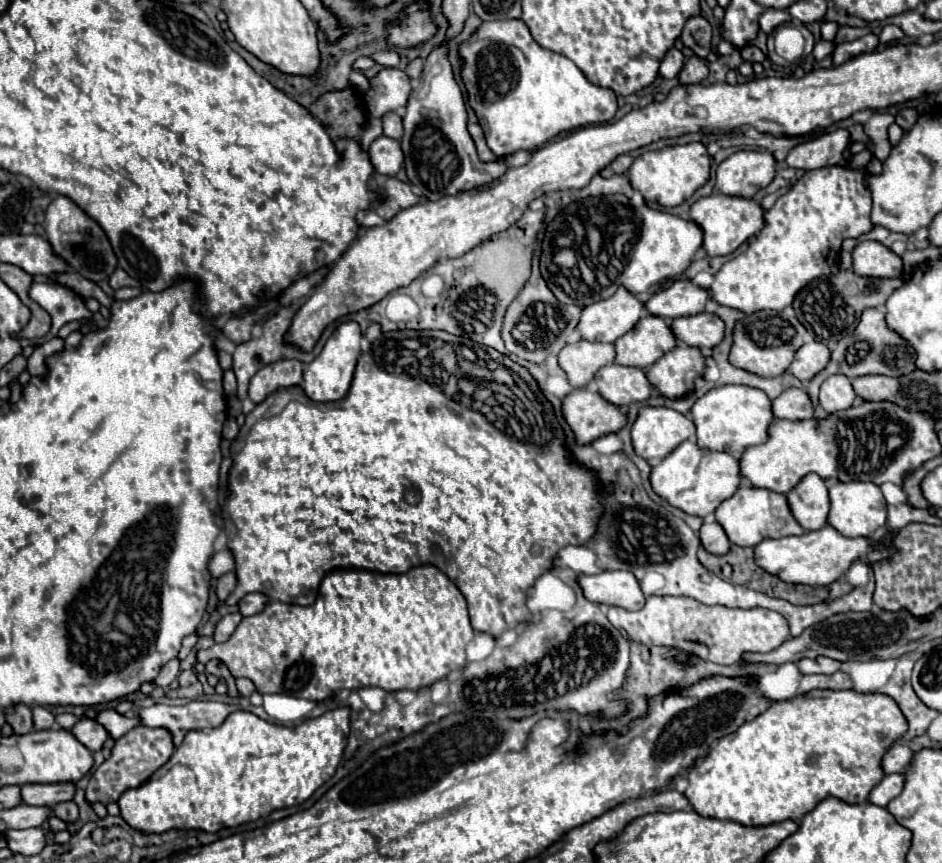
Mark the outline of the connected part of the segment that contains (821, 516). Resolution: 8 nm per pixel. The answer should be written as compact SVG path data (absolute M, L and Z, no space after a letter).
M816 473L804 475L804 479L800 479L800 483L786 493L786 499L794 519L806 531L816 531L826 525L830 499L824 479L820 479Z

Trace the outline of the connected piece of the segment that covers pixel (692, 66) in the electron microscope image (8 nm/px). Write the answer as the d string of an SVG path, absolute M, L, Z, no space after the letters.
M692 55L690 59L686 59L682 71L680 71L680 83L682 85L690 85L690 83L700 83L708 77L708 67L706 61L702 61L700 57Z

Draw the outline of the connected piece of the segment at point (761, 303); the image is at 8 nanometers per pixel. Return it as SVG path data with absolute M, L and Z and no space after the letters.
M822 167L814 171L806 171L804 177L786 193L782 195L772 209L764 215L762 231L748 243L748 249L728 263L714 275L714 283L708 289L710 297L730 309L738 309L742 313L756 313L762 309L782 311L788 307L796 293L816 277L830 275L834 271L842 239L858 237L868 233L874 225L870 221L872 197L864 185L864 171L856 171L850 167Z

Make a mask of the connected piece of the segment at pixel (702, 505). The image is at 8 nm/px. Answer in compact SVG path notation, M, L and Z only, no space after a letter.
M694 439L680 443L674 451L670 451L650 473L652 489L658 497L666 499L672 507L688 513L706 517L714 513L714 509L734 495L740 483L740 467L738 459L728 453L716 453L708 449L700 449Z

